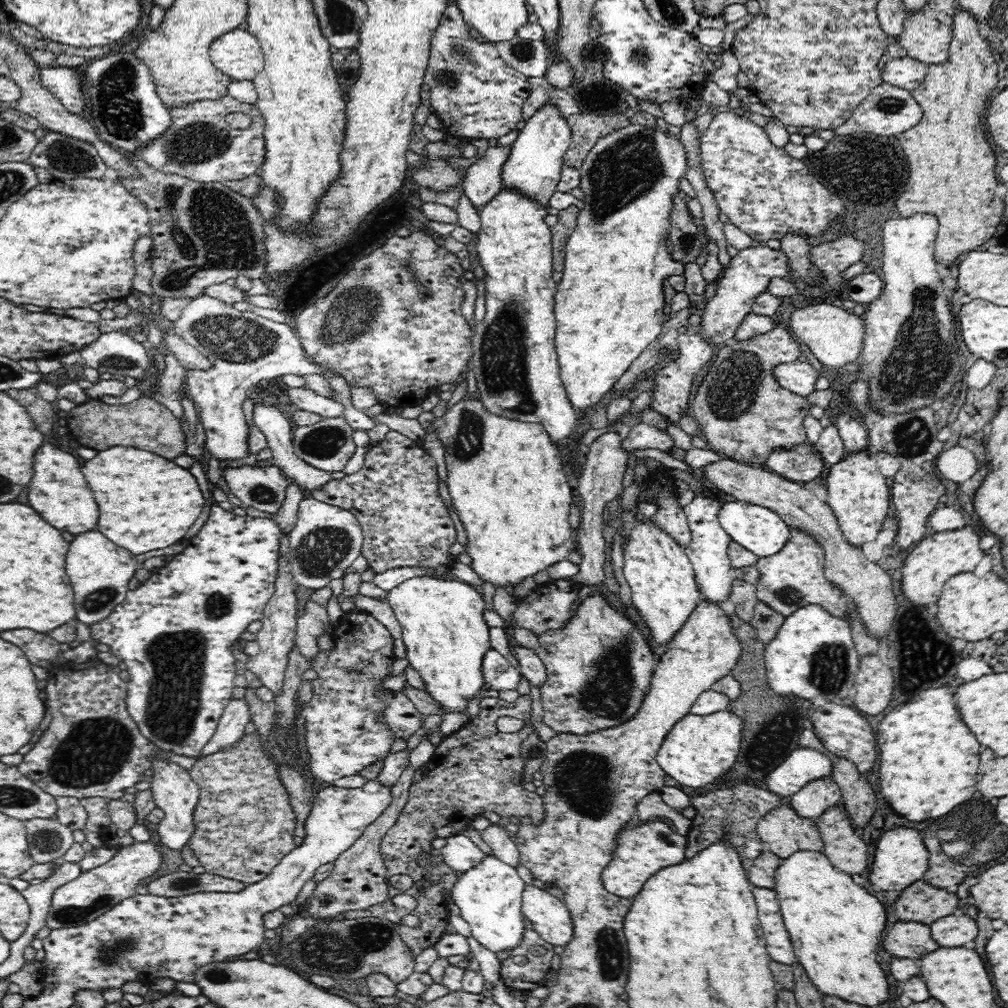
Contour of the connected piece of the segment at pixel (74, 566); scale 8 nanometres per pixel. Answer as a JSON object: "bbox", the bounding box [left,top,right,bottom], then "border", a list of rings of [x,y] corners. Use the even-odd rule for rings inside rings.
{"bbox":[66,530,140,626],"border":[[[98,530],[78,534],[66,554],[66,570],[76,592],[76,618],[90,626],[104,620],[112,609],[120,604],[127,595],[128,581],[134,576],[140,564],[134,553],[116,546]]]}

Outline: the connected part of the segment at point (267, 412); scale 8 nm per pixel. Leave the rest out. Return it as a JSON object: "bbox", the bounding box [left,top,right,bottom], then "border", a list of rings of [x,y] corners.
{"bbox":[254,404,336,492],"border":[[[274,404],[254,406],[254,424],[266,435],[268,447],[273,452],[274,465],[282,470],[287,479],[295,482],[305,492],[320,490],[336,476],[320,471],[304,463],[293,451],[291,422]]]}

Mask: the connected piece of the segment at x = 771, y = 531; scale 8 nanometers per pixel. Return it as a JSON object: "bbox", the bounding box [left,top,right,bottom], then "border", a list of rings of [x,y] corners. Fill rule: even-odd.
{"bbox":[718,501,791,558],"border":[[[744,501],[722,502],[718,520],[732,541],[756,554],[758,558],[775,555],[784,548],[791,536],[790,525],[786,524],[772,509]]]}

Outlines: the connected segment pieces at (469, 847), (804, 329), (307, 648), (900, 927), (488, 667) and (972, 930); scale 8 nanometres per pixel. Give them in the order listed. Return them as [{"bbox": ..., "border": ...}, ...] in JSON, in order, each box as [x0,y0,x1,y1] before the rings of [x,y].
[{"bbox":[440,832,485,874],"border":[[[461,832],[445,838],[446,845],[440,849],[442,862],[461,874],[474,868],[485,857],[484,852]]]},{"bbox":[788,302,865,370],"border":[[[824,302],[810,303],[797,308],[790,314],[788,330],[794,332],[802,344],[806,344],[812,354],[828,369],[837,370],[844,364],[854,362],[862,352],[865,324],[861,316],[850,310]]]},{"bbox":[296,599,330,664],"border":[[[310,599],[304,604],[304,614],[297,618],[296,649],[312,664],[316,660],[320,648],[317,638],[330,629],[326,607]]]},{"bbox":[884,922,938,958],"border":[[[898,922],[884,938],[884,948],[898,958],[922,958],[934,952],[938,944],[930,938],[930,928],[918,922]]]},{"bbox":[482,647,521,690],"border":[[[490,647],[484,654],[482,674],[486,684],[497,690],[516,689],[521,680],[521,672],[514,667],[498,650]]]},{"bbox":[932,916,978,946],"border":[[[944,916],[936,920],[932,926],[932,938],[944,946],[964,946],[966,942],[972,942],[978,934],[976,922],[968,916]]]}]

